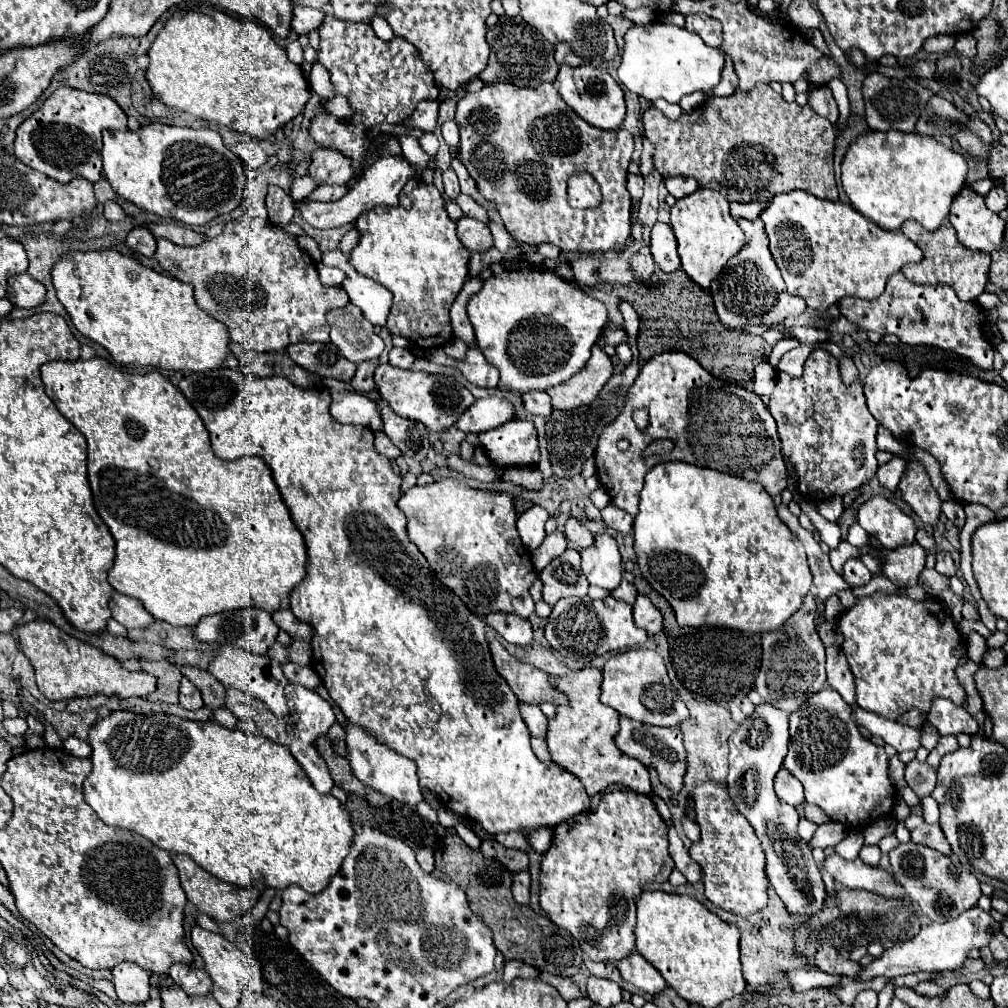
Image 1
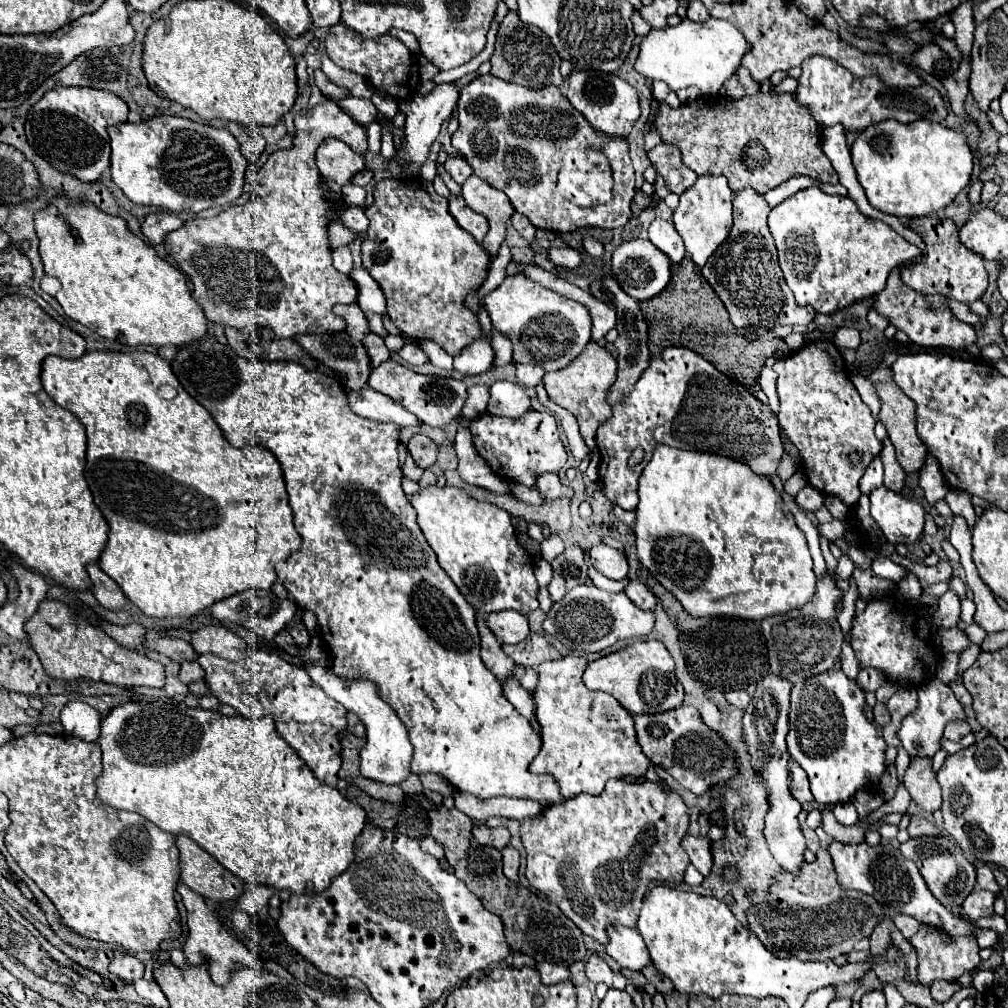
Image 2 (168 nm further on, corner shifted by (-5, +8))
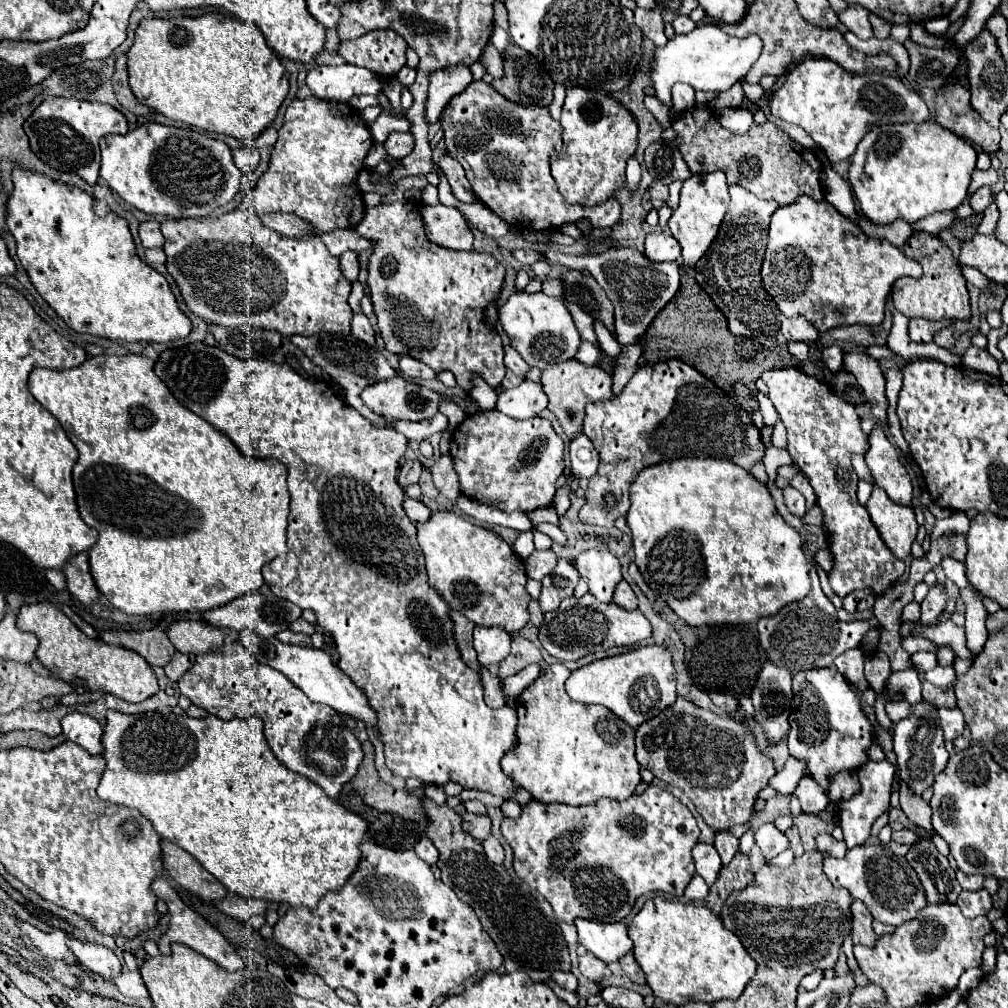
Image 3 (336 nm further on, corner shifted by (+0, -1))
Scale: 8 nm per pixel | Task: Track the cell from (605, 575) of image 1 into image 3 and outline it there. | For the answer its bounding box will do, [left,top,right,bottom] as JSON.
[575,550,623,602]

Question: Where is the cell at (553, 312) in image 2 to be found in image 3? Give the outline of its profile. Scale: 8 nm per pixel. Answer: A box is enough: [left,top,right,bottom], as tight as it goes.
[499,292,581,370]

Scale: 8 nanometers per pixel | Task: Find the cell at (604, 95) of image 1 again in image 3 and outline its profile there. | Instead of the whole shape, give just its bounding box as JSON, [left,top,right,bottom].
[551,88,637,206]

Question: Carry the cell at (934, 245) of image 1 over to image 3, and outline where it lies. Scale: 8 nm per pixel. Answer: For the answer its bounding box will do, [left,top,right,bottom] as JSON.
[893,232,971,320]

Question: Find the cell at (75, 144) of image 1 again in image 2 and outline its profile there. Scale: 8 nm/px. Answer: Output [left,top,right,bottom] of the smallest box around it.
[26,85,128,183]

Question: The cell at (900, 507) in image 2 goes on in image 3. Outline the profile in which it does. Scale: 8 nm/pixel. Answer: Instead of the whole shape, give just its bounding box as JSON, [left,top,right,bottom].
[867,486,917,560]

